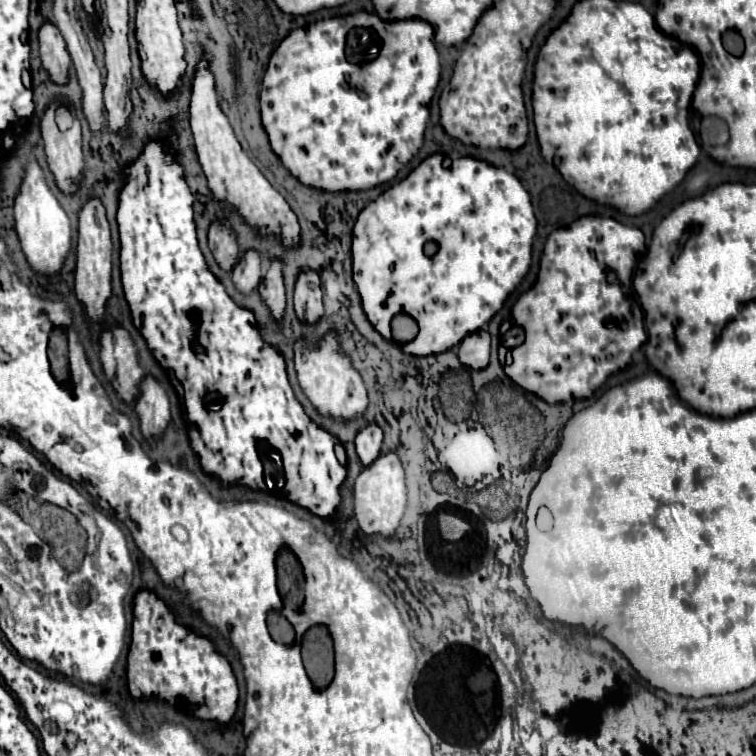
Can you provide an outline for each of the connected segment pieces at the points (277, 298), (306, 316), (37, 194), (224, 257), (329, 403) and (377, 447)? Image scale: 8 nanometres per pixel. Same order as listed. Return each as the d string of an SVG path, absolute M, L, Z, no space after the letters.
M272 262L270 270L262 278L258 292L262 296L262 302L270 310L272 318L280 324L284 318L284 308L286 308L286 298L284 298L284 282L282 282L282 266L280 262Z
M302 272L296 280L296 292L294 292L294 310L302 324L316 324L322 314L322 288L320 278L316 272Z
M32 160L26 168L26 176L22 180L20 192L16 196L14 204L14 216L16 216L16 232L22 244L22 252L26 254L28 264L32 270L44 276L56 276L72 248L72 236L70 236L70 220L62 206L58 204L56 196L50 192L50 188L44 182L42 170L36 160Z
M212 224L208 232L208 246L214 254L214 260L224 272L230 272L238 264L238 246L230 230L224 224Z
M328 334L316 348L308 348L306 342L296 342L294 364L300 388L304 390L306 398L312 402L312 406L318 410L320 416L334 418L346 424L366 414L368 408L366 388L360 380L360 374L350 366L348 356L342 354L338 334Z
M370 424L358 432L356 452L362 466L370 466L382 454L382 430L376 424Z

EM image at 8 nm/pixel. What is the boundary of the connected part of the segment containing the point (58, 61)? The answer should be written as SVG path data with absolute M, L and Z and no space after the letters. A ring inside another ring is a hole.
M50 22L40 28L40 58L54 84L68 84L68 68L72 60L60 30Z

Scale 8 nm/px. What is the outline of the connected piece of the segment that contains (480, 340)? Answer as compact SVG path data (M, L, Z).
M476 330L468 334L458 346L458 360L474 370L482 370L488 366L490 358L490 334L486 330Z

